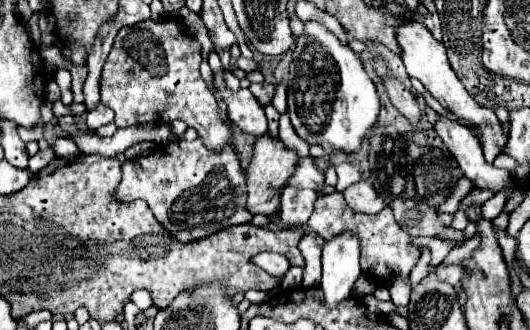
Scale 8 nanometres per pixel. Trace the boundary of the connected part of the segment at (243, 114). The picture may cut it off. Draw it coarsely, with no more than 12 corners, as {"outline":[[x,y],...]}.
{"outline":[[224,69],[216,71],[216,91],[230,121],[256,137],[268,131],[264,109],[250,89],[230,91]]}

